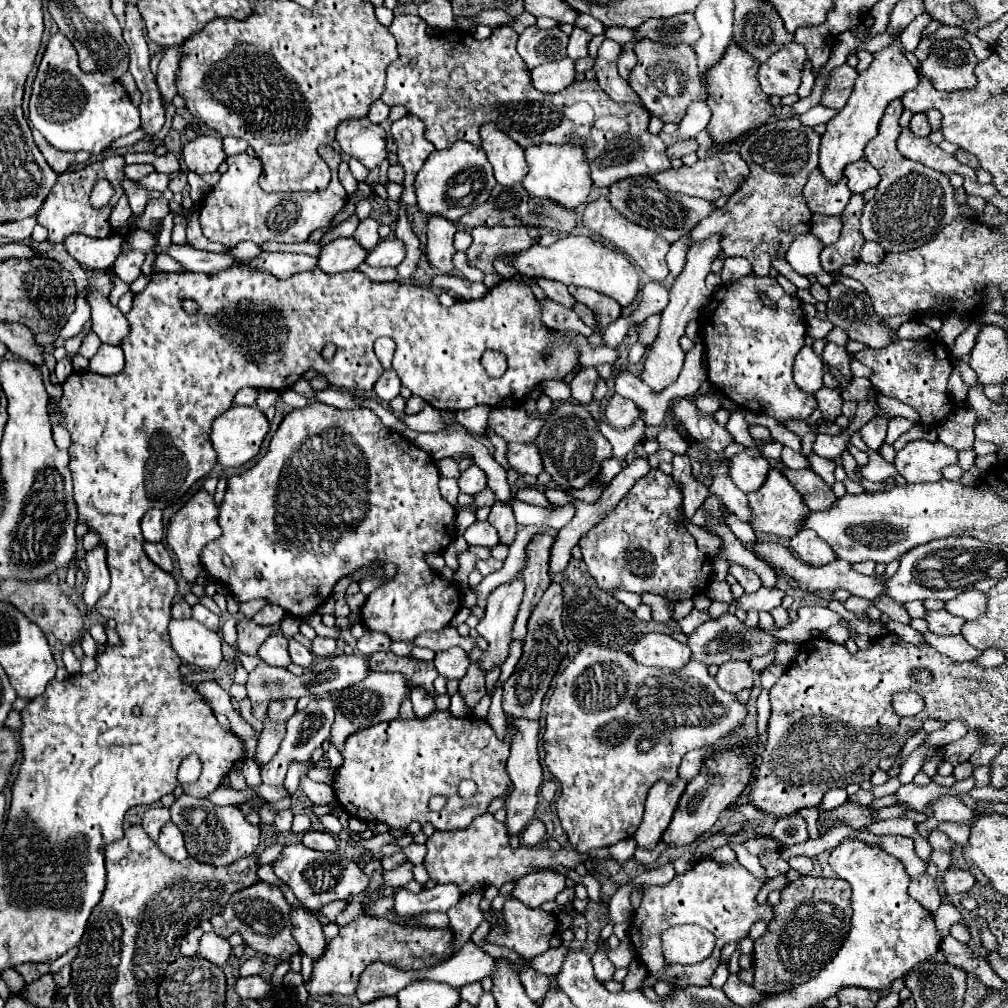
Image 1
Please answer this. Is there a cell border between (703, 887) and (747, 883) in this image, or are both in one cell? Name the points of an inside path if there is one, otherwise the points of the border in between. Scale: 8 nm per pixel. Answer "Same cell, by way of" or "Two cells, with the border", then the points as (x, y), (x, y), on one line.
Same cell, by way of (723, 874)

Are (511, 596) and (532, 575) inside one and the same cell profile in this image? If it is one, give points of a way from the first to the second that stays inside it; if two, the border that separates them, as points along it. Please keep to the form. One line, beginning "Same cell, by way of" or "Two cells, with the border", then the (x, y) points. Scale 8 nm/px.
Two cells, with the border (512, 641), (511, 632), (514, 628), (515, 618), (517, 617), (517, 612), (519, 611), (519, 606), (521, 605), (524, 596), (524, 569)

